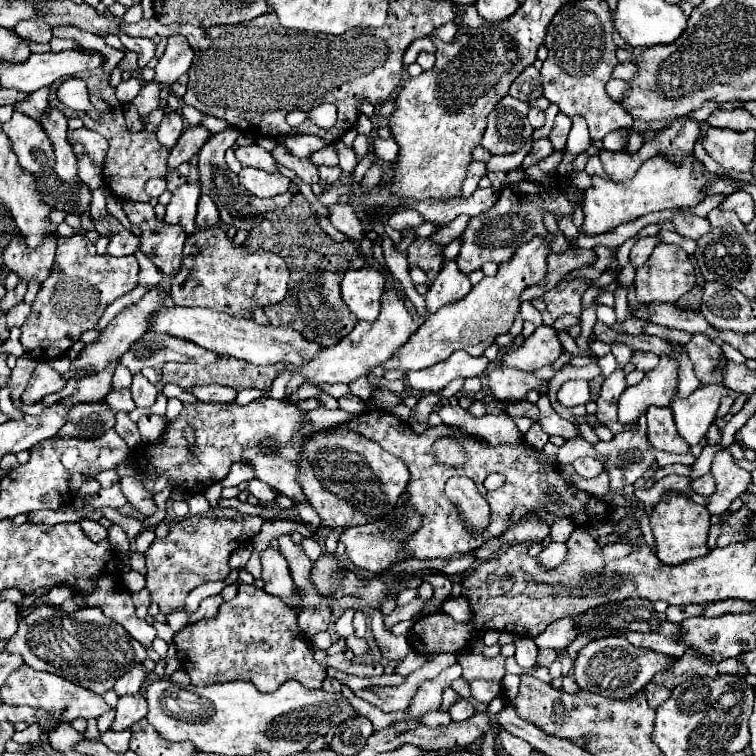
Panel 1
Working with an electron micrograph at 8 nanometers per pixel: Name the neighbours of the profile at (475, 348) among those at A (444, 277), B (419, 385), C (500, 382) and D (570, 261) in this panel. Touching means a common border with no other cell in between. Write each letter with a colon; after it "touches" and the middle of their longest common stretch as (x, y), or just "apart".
A: touches (452, 302)
B: touches (445, 359)
C: apart
D: touches (540, 280)

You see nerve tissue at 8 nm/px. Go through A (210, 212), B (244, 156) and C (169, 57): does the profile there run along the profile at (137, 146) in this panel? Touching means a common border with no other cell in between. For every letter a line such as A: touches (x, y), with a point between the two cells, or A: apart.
A: apart
B: apart
C: apart

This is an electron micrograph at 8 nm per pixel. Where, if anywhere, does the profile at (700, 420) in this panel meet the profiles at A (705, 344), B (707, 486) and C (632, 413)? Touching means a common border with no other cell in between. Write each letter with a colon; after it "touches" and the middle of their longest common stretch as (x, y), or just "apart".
A: touches (709, 384)
B: apart
C: touches (671, 398)

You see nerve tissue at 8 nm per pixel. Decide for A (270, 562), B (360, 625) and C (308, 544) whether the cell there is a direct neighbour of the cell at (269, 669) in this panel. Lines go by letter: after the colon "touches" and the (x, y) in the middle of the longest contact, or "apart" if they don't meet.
A: touches (289, 571)
B: apart
C: touches (306, 553)

